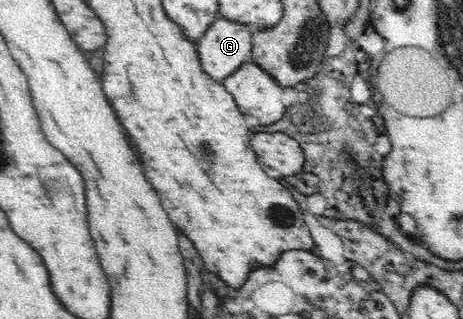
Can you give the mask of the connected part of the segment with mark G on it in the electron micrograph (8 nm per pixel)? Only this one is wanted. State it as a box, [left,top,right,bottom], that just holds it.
[197,17,253,82]

